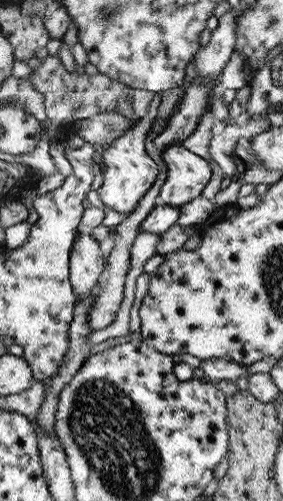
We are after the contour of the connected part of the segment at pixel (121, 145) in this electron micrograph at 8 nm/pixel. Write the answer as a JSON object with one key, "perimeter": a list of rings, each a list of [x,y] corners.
{"perimeter":[[[131,129],[115,140],[113,146],[105,150],[103,155],[107,168],[105,182],[99,189],[99,195],[105,205],[119,213],[130,214],[135,211],[141,199],[147,195],[149,188],[157,181],[159,165],[145,151],[145,145],[143,145],[145,137],[147,137],[147,131],[136,133],[134,129]]]}

